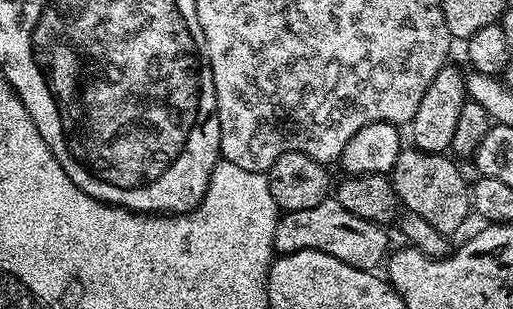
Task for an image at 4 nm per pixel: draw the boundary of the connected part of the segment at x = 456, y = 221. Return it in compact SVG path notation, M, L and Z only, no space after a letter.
M406 147L388 174L399 202L409 212L432 223L436 231L447 235L454 235L465 223L466 216L471 216L472 213L468 181L462 178L461 171L453 163L455 164L446 153L425 153L423 149Z

